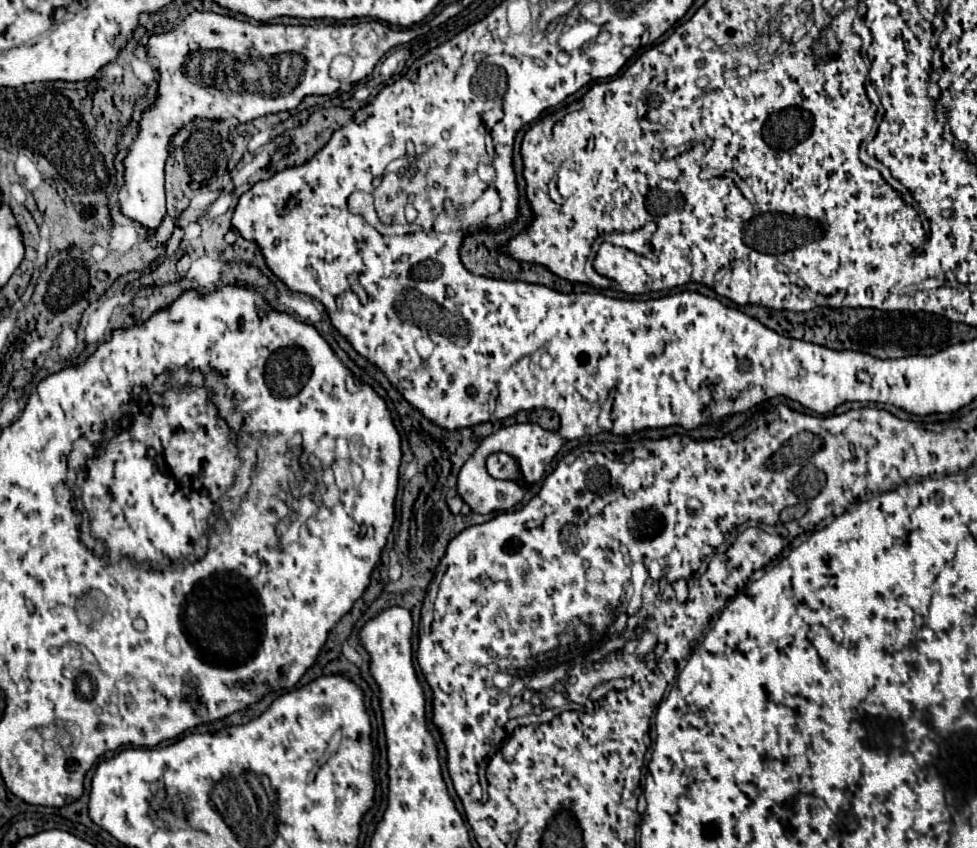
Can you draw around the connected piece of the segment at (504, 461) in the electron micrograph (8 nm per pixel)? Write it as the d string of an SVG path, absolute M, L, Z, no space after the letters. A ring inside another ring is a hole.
M494 453L494 455L490 455L486 462L486 468L494 479L516 481L516 483L520 483L520 487L526 487L526 483L522 481L520 463L514 457L506 455L506 453Z

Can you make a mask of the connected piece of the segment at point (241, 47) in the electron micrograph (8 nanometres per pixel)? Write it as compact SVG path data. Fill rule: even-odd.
M446 7L432 20L418 27L407 29L392 29L382 25L380 21L360 23L360 25L324 25L324 27L292 27L292 25L252 25L248 21L240 21L228 15L218 15L212 11L192 11L182 19L172 31L156 33L148 39L148 57L158 61L158 95L154 103L142 111L140 131L132 141L128 155L124 157L124 189L128 193L126 199L120 199L120 211L132 221L138 221L148 229L152 237L166 217L166 199L164 199L164 163L170 155L170 141L178 131L194 121L194 119L218 119L226 121L236 117L238 123L248 123L258 117L292 111L296 109L304 97L308 95L332 95L340 89L340 81L330 79L328 67L336 55L348 55L354 61L350 83L356 83L368 77L378 63L378 59L392 47L410 42L414 38L428 33L431 29L446 22ZM358 27L370 27L378 35L376 51L370 55L362 55L354 49L354 33Z

